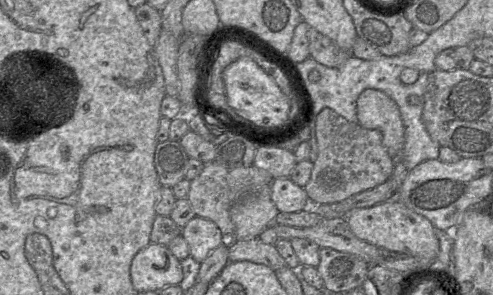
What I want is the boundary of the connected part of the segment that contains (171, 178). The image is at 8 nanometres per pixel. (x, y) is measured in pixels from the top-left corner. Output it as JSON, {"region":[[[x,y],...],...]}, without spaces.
{"region":[[[179,141],[158,142],[154,153],[154,166],[162,186],[173,187],[185,178],[189,156]]]}

